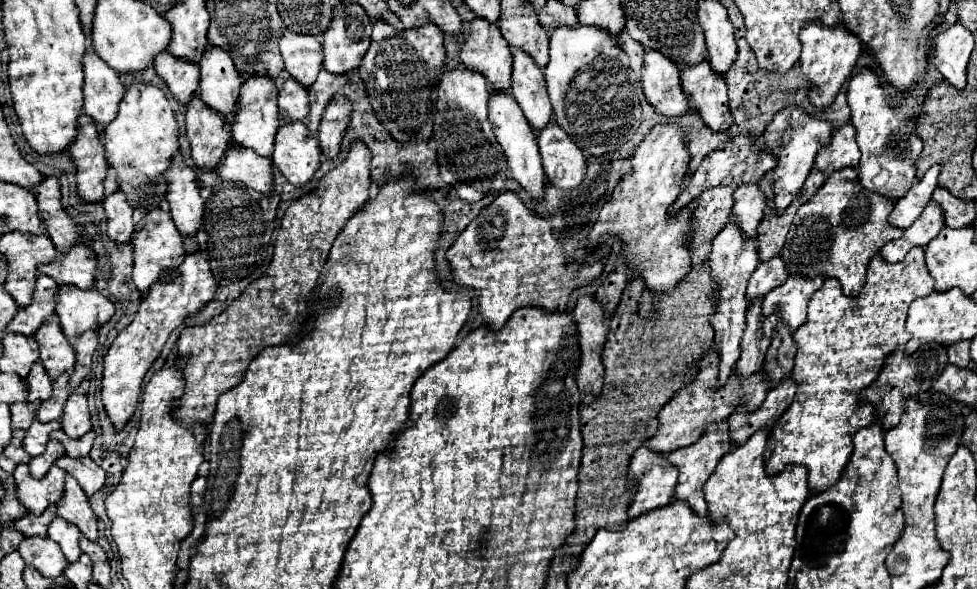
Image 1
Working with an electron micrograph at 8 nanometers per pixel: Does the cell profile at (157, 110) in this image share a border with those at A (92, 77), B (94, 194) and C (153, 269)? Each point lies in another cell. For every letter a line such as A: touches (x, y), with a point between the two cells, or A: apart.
A: touches (116, 112)
B: touches (104, 150)
C: touches (151, 209)

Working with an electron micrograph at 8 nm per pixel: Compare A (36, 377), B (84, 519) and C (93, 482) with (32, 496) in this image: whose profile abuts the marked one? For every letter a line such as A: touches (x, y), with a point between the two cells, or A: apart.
A: apart
B: touches (64, 489)
C: touches (62, 468)

